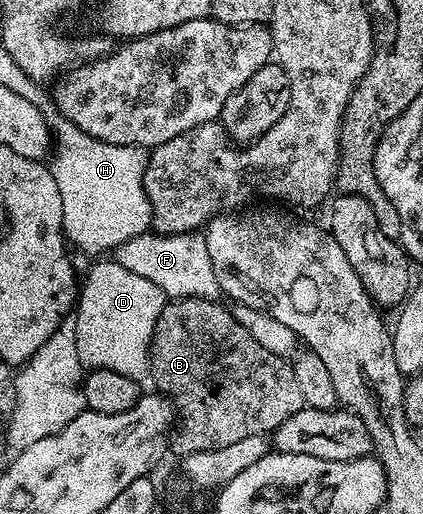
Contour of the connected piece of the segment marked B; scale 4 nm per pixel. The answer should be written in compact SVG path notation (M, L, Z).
M177 298L168 301L161 316L157 316L151 337L149 378L155 381L154 389L170 398L175 408L177 425L169 439L169 450L176 456L229 448L229 444L237 444L249 436L270 435L305 406L301 388L297 388L294 365L269 352L269 348L261 348L220 302L210 298Z

